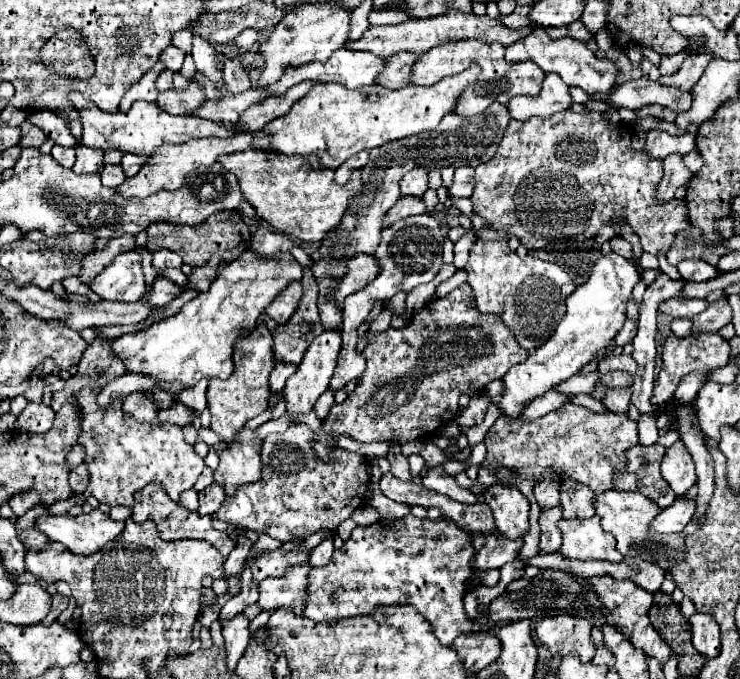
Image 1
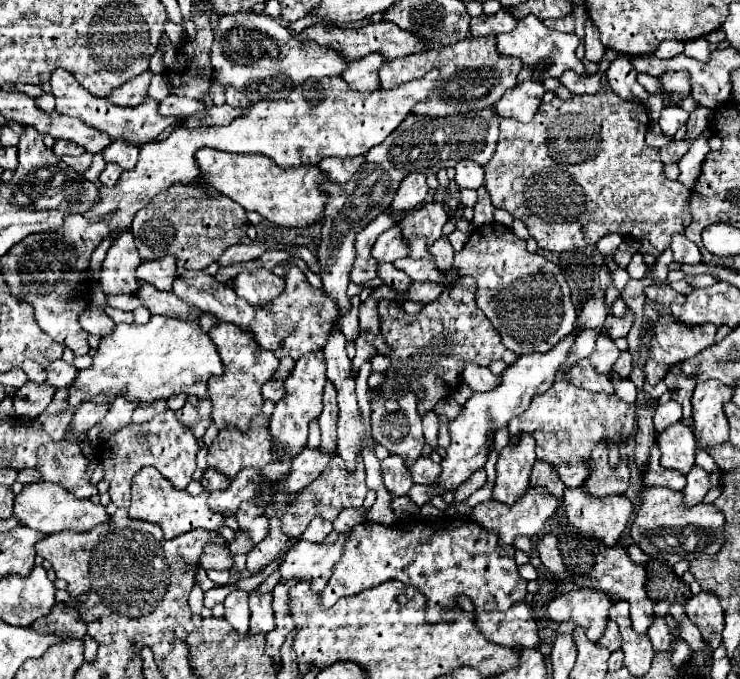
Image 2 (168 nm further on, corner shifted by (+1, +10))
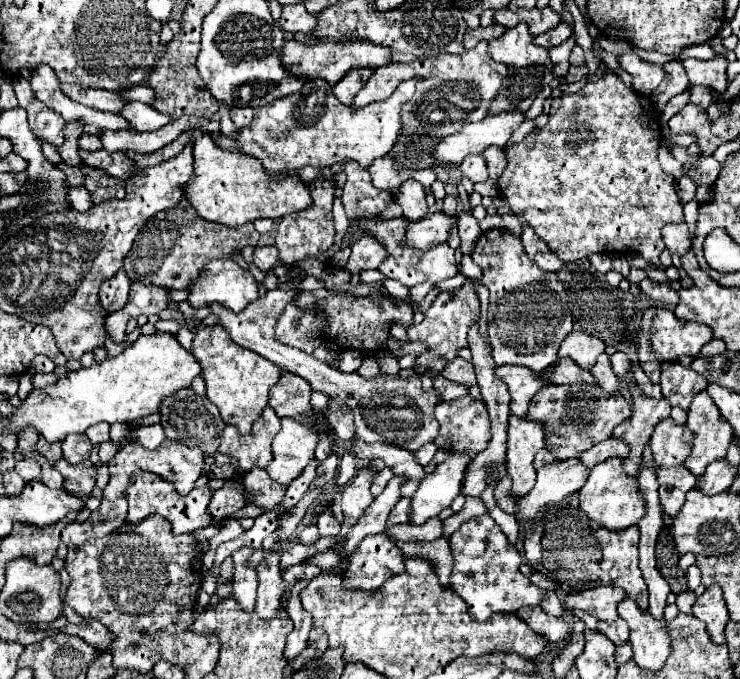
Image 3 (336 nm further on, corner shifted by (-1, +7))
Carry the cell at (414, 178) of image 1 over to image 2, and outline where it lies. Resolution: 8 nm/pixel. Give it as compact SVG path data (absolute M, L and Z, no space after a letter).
M421 173L407 175L401 181L401 185L391 201L389 211L391 213L409 213L409 211L417 209L427 199L427 191L429 191L429 187L425 183L425 175L421 175Z

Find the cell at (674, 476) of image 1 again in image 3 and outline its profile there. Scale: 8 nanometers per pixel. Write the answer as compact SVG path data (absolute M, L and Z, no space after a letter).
M665 418L651 434L651 450L657 466L683 466L691 450L693 432Z

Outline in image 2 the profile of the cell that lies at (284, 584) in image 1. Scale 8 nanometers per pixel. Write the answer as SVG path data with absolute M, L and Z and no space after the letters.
M339 533L339 539L333 545L325 543L309 543L303 539L297 539L297 543L285 553L283 563L279 567L281 579L313 579L311 589L315 593L321 593L331 577L331 569L343 555L343 547L347 543L349 533Z

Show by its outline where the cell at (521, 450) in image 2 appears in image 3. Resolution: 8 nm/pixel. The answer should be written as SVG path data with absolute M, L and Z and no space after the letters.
M509 418L507 426L507 476L511 478L511 496L525 496L533 488L533 458L545 446L545 430L525 418Z

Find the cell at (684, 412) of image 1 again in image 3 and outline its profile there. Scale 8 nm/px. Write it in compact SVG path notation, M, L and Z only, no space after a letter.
M665 364L661 372L661 390L671 406L689 408L695 394L707 388L707 380L681 364Z

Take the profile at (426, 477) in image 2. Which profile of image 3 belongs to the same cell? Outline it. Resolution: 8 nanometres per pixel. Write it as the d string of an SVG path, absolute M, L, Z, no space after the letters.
M355 438L351 448L361 458L367 458L367 460L381 458L385 462L385 466L389 466L397 476L405 476L407 480L423 480L425 478L423 466L417 462L415 454L405 448L397 448L397 446L381 444L381 442L367 444L361 438Z

